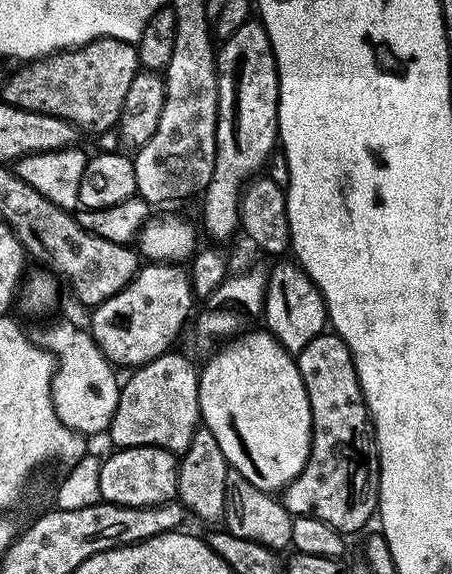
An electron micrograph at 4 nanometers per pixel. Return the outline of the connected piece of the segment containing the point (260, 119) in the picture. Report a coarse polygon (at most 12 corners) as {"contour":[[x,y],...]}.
{"contour":[[263,22],[216,55],[214,176],[204,230],[240,230],[242,187],[280,136],[280,74]]}

